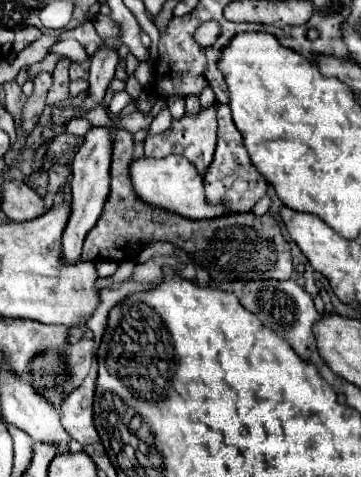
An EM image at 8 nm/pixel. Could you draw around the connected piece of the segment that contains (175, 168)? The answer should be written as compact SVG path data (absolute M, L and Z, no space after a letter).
M170 154L166 158L136 158L130 162L130 182L136 192L136 196L154 208L162 208L174 214L180 214L184 218L200 220L200 218L216 218L226 214L228 210L222 206L210 206L204 196L204 186L202 186L202 176L196 172L194 164L186 160L184 156Z

